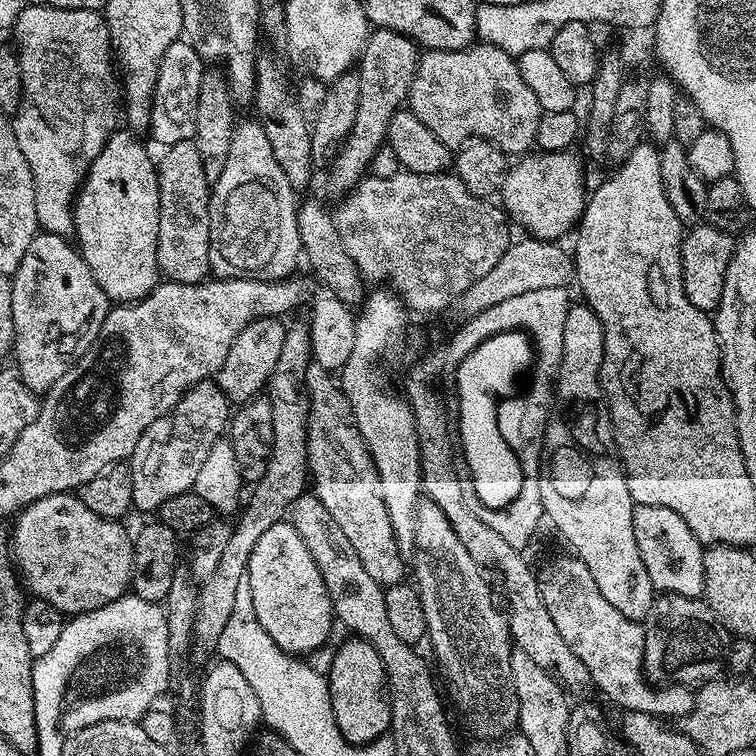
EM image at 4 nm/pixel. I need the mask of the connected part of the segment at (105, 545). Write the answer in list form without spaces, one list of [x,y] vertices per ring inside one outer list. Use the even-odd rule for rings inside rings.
[[[55,492],[35,500],[19,513],[20,521],[14,532],[14,560],[18,565],[21,577],[28,579],[30,587],[41,600],[53,604],[59,612],[79,614],[94,608],[102,607],[125,595],[132,579],[132,549],[133,541],[130,532],[123,528],[123,523],[106,520],[94,514],[75,495],[67,492]]]

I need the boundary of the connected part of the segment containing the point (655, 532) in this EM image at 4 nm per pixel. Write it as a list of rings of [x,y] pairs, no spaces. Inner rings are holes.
[[[645,504],[633,507],[632,521],[634,538],[638,542],[646,574],[650,574],[653,589],[660,594],[673,592],[679,596],[703,597],[704,548],[690,526],[686,526],[686,522],[682,522],[682,518],[674,514],[674,510]]]

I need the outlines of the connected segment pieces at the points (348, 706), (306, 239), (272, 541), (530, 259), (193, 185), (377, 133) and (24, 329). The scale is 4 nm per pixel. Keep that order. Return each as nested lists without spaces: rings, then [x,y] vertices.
[[[348,638],[344,645],[332,656],[332,665],[326,671],[328,692],[332,695],[332,713],[341,734],[352,744],[369,744],[372,740],[385,735],[392,727],[392,707],[388,697],[388,679],[382,658],[370,642],[359,638]]]
[[[301,199],[296,209],[296,222],[303,259],[308,259],[313,274],[324,283],[321,285],[342,298],[344,304],[359,305],[366,295],[366,281],[358,266],[354,266],[354,258],[350,258],[350,254],[346,254],[346,249],[342,247],[333,213],[329,209],[327,212],[316,200]]]
[[[290,522],[270,526],[248,559],[246,591],[252,599],[252,609],[266,634],[283,652],[304,654],[320,648],[332,632],[332,603],[320,567],[314,562],[306,542]]]
[[[523,238],[517,242],[509,243],[506,254],[498,258],[498,266],[490,270],[490,274],[482,274],[474,286],[470,286],[464,295],[460,297],[459,307],[464,307],[465,317],[474,317],[492,306],[497,306],[506,299],[515,298],[528,291],[542,290],[546,288],[561,288],[573,279],[574,260],[564,248],[559,248],[559,243],[551,240],[533,240]]]
[[[195,139],[169,144],[156,164],[158,178],[158,266],[173,284],[202,284],[209,279],[210,181],[202,170]]]
[[[376,28],[369,35],[358,57],[358,112],[350,134],[326,168],[334,191],[347,194],[365,179],[369,162],[379,148],[385,147],[390,118],[407,101],[420,57],[416,41],[408,36],[385,28]]]
[[[41,231],[34,238],[34,242],[30,242],[18,270],[10,277],[10,306],[14,318],[11,355],[16,356],[14,372],[29,390],[37,394],[43,394],[52,388],[54,382],[58,382],[58,378],[62,378],[62,374],[66,374],[66,370],[70,370],[70,366],[76,364],[82,354],[86,354],[86,350],[90,350],[96,335],[102,330],[102,322],[106,322],[110,307],[109,298],[93,278],[90,266],[86,266],[84,257],[68,243],[63,236]]]

